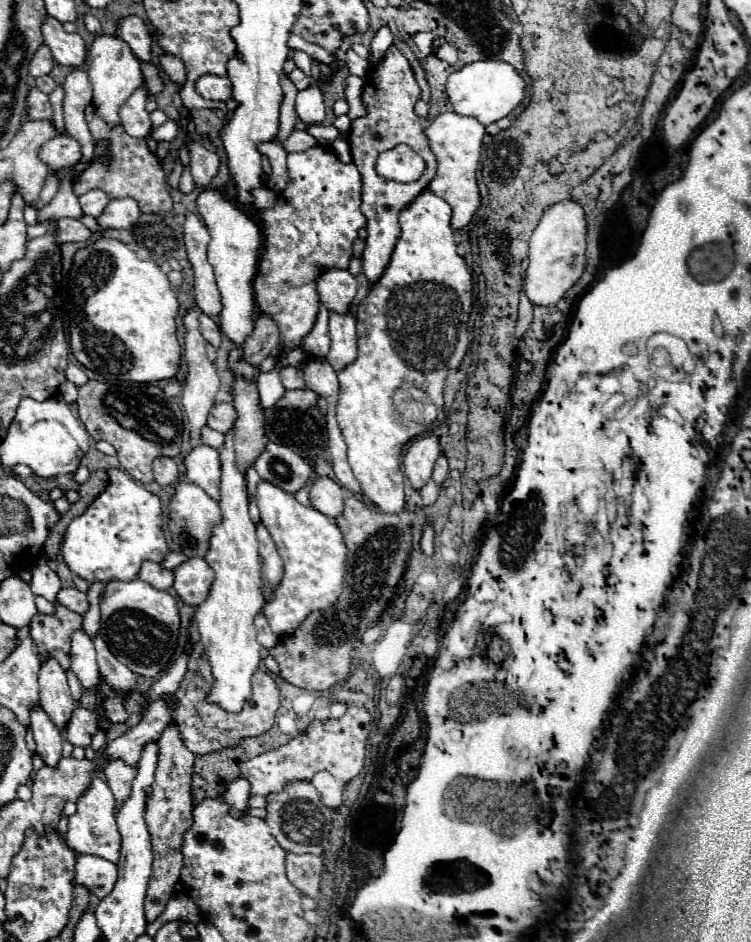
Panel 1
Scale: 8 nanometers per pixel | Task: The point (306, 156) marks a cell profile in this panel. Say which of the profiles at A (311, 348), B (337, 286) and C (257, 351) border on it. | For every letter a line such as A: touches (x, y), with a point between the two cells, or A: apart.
A: touches (312, 326)
B: touches (319, 274)
C: touches (275, 322)

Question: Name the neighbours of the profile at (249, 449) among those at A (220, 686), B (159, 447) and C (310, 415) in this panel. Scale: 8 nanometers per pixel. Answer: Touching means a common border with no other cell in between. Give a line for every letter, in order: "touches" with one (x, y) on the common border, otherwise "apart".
A: touches (235, 453)
B: apart
C: touches (263, 427)

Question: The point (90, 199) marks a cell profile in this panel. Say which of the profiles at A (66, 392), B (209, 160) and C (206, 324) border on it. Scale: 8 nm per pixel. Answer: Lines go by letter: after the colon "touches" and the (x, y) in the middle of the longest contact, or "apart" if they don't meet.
A: apart
B: apart
C: apart

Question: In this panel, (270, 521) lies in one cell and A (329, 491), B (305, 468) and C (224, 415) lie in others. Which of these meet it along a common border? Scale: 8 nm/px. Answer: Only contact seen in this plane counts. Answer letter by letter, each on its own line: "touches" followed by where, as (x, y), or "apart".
A: touches (321, 512)
B: touches (277, 486)
C: apart

